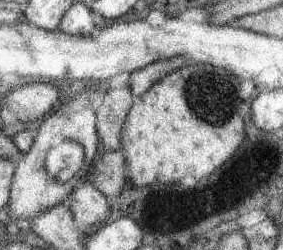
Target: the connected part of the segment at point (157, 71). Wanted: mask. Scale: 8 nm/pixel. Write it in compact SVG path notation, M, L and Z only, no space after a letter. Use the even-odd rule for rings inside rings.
M177 56L157 60L156 62L147 64L140 70L132 71L127 79L127 87L130 89L133 97L139 97L156 81L159 81L159 79L171 73L171 71L179 69L181 66L185 66L184 59Z

